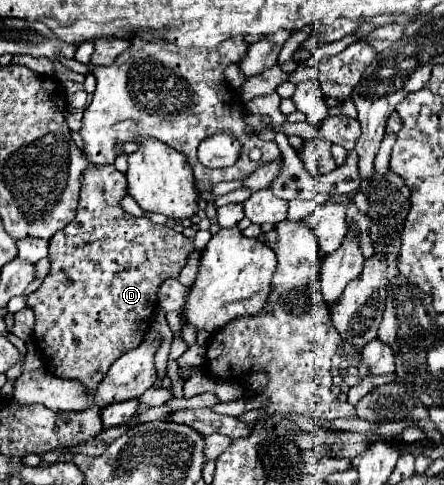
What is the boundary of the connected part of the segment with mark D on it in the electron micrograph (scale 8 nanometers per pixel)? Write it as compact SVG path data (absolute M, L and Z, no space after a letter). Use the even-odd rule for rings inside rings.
M94 166L94 168L88 168L88 172L84 172L84 178L82 178L82 194L80 194L80 202L78 202L78 214L76 218L62 230L62 232L56 232L52 236L52 240L48 242L48 258L52 262L52 268L50 268L50 274L44 278L42 286L28 294L26 296L26 306L34 312L36 316L36 324L34 324L34 340L36 340L36 346L38 350L44 354L44 364L48 366L48 370L58 376L58 378L72 378L72 380L80 380L88 390L94 390L102 378L106 376L106 372L110 370L110 366L128 350L132 348L138 348L144 340L144 334L148 332L150 328L150 320L154 316L154 310L156 310L156 292L158 292L158 286L166 280L166 278L178 278L180 270L186 266L186 260L190 256L190 252L194 250L194 244L192 244L192 238L184 238L184 234L178 234L174 232L172 228L166 228L166 226L160 226L160 224L152 224L148 218L136 218L136 216L130 216L126 214L122 208L120 208L120 200L126 196L126 176L122 172L118 172L114 166Z

